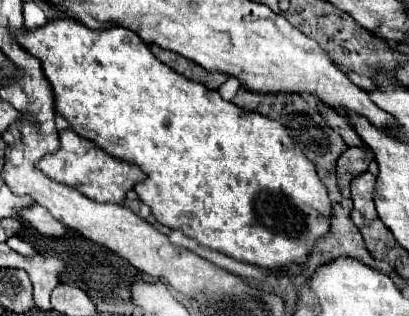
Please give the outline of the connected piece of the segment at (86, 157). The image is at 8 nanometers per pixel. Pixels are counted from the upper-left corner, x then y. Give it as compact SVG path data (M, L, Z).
M63 129L59 131L61 137L61 147L51 153L45 155L37 167L51 179L71 185L77 191L81 191L85 197L93 199L93 201L101 201L101 203L123 203L125 193L133 189L135 183L145 179L145 173L139 167L133 167L131 163L125 163L123 159L111 157L107 155L103 149L99 149L93 141L79 137L75 131L71 129Z

